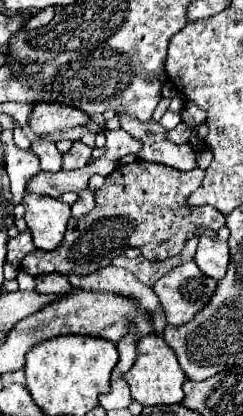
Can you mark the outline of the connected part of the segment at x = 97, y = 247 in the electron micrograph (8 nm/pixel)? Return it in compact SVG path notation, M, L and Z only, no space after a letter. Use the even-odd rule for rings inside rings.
M142 159L118 165L94 193L94 209L80 219L70 219L62 245L56 251L28 253L20 267L28 269L32 277L52 271L62 275L88 275L110 265L110 261L118 257L118 251L128 247L138 247L150 261L172 257L184 249L184 243L196 235L198 227L208 227L212 231L224 227L224 215L214 207L188 205L188 197L198 189L202 179L202 169L178 171Z

